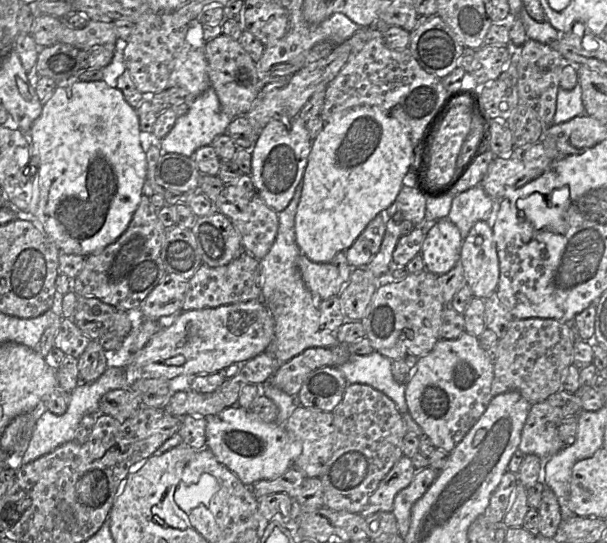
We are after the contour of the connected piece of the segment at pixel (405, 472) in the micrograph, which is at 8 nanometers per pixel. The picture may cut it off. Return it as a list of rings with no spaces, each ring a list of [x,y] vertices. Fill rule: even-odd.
[[[403,455],[380,481],[368,504],[359,514],[367,517],[379,511],[392,512],[396,495],[409,486],[416,471],[411,459]]]

